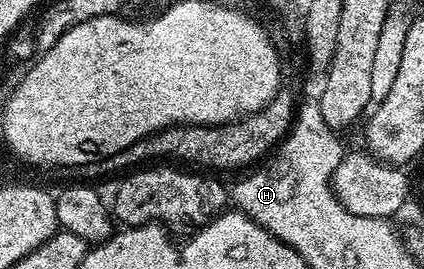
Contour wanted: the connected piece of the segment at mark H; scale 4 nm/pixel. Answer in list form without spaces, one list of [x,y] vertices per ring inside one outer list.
[[[316,99],[305,100],[302,104],[300,101],[292,124],[276,147],[277,154],[272,153],[261,168],[234,184],[231,190],[234,205],[295,251],[309,248],[305,240],[321,240],[321,236],[329,236],[325,228],[333,224],[333,216],[351,214],[339,203],[332,189],[334,167],[343,155],[337,135],[324,122]]]

